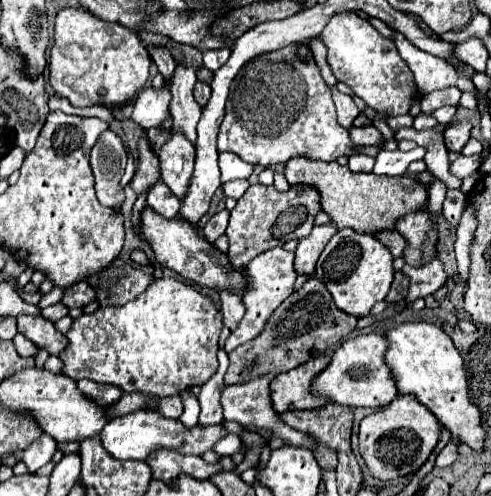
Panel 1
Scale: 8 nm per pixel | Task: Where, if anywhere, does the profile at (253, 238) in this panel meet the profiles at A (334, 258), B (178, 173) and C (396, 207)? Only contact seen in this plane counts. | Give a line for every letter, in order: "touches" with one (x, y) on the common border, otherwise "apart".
A: apart
B: apart
C: touches (313, 187)

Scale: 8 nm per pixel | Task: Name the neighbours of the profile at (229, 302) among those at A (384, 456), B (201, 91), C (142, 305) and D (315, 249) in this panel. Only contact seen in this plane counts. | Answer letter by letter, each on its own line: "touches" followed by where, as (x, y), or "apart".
A: apart
B: apart
C: touches (222, 327)
D: apart

